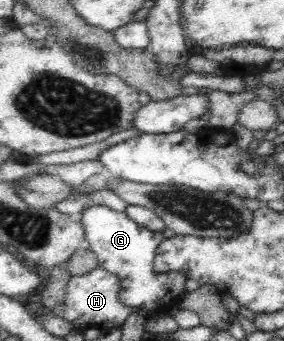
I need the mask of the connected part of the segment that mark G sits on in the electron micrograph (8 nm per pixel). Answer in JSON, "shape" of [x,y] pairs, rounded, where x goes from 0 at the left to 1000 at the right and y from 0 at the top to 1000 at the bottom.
{"shape":[[[317,601],[278,645],[296,666],[303,727],[342,748],[345,777],[359,789],[419,815],[423,891],[489,903],[525,933],[634,894],[634,868],[658,856],[648,842],[658,809],[644,798],[556,804],[542,795],[539,771],[563,710],[581,701],[570,680],[535,680],[535,672],[507,669],[458,642],[440,622],[419,625],[366,601]]]}

